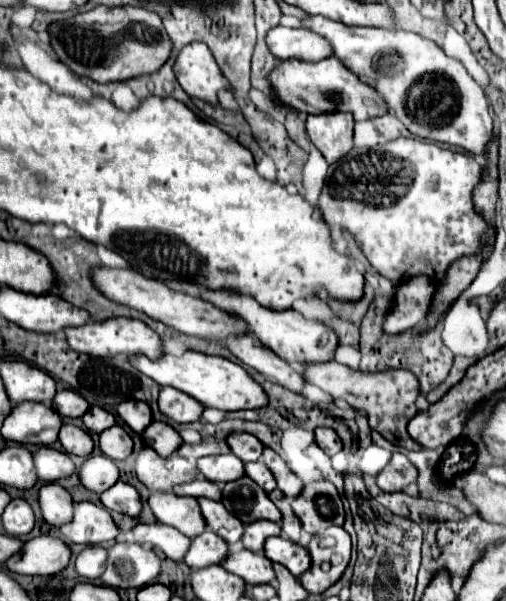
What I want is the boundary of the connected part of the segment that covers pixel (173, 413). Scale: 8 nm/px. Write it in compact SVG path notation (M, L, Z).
M162 388L158 406L170 420L174 420L178 424L200 420L202 410L204 410L204 406L200 402L192 400L188 394L184 394L176 388Z

